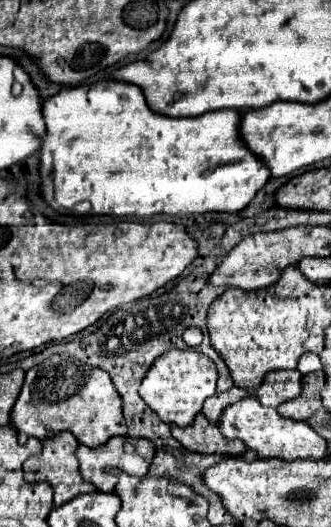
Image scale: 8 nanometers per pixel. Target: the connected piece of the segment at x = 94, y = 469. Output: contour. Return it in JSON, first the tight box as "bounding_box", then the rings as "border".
{"bounding_box":[76,437,154,493],"border":[[[114,437],[106,445],[96,449],[78,445],[76,455],[80,461],[82,477],[90,481],[98,491],[112,493],[116,485],[116,475],[112,475],[110,469],[114,467],[126,469],[126,465],[136,463],[136,457],[138,457],[138,477],[144,477],[154,457],[154,445],[152,441],[146,441],[146,439]]]}

